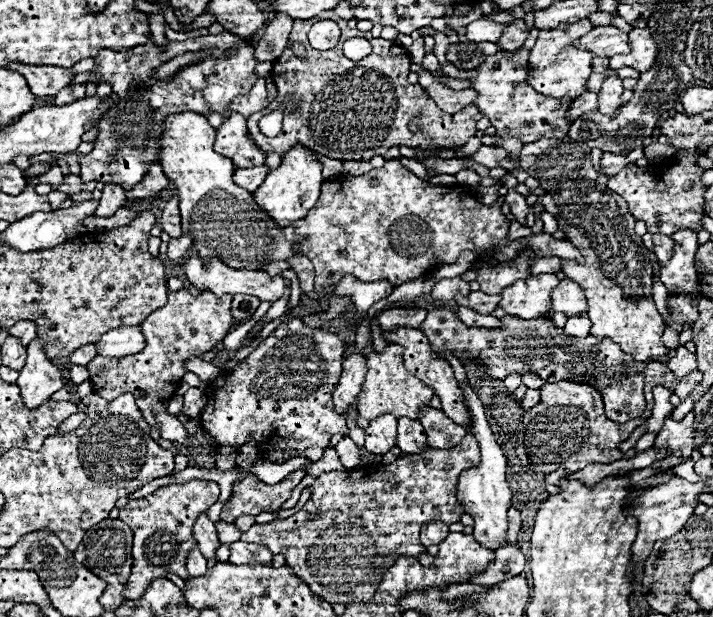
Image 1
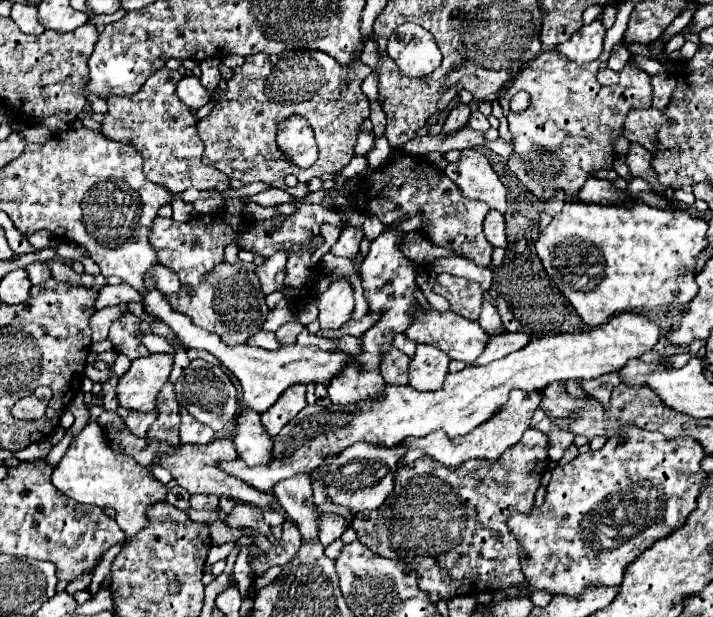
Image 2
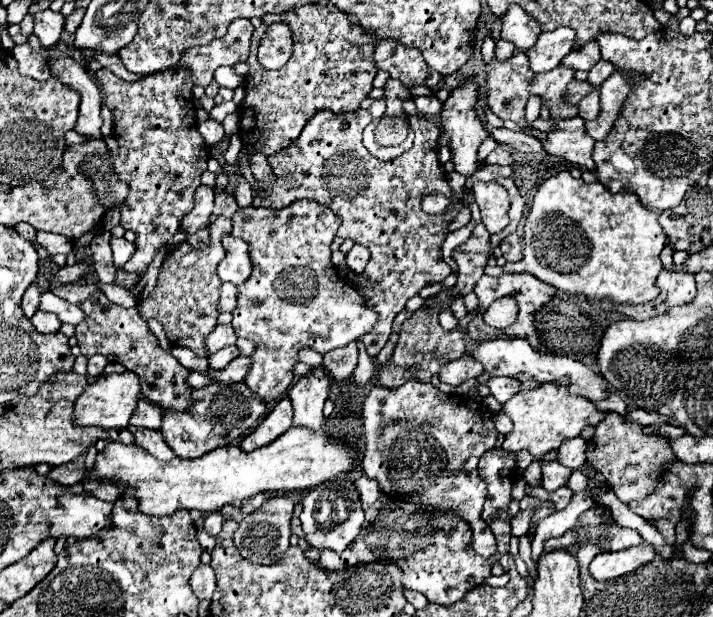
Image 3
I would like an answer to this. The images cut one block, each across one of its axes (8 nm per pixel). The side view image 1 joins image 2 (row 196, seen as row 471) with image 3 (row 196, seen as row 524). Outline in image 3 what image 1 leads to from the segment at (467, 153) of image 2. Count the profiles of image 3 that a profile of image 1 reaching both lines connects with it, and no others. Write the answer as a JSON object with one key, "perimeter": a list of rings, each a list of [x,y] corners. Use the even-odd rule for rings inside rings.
{"perimeter":[[[476,182],[474,188],[474,200],[480,206],[480,216],[490,234],[500,234],[508,226],[508,208],[510,200],[504,188],[500,188],[496,182]]]}

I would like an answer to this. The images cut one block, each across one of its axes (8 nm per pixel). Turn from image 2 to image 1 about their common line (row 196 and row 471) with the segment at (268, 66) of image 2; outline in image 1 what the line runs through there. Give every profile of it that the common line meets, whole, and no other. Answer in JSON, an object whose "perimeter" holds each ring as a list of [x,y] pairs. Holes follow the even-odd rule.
{"perimeter":[[[294,470],[288,480],[280,484],[264,484],[256,476],[244,478],[240,484],[234,484],[230,500],[222,508],[220,518],[224,522],[234,522],[242,514],[258,516],[262,512],[274,512],[282,508],[282,504],[290,498],[296,484],[304,478],[304,470]]]}

